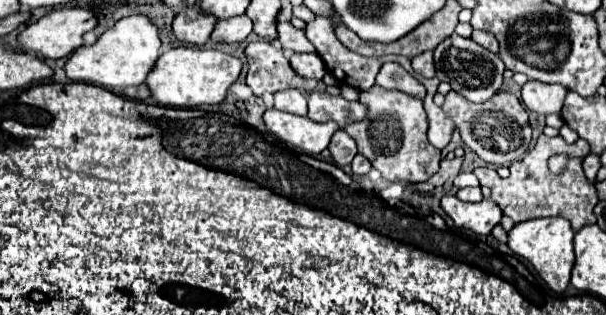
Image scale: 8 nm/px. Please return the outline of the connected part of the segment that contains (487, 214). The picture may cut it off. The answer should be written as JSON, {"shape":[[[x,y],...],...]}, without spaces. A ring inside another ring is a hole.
{"shape":[[[447,193],[441,199],[441,209],[453,219],[455,227],[463,227],[479,235],[489,235],[491,229],[501,221],[501,209],[491,199],[465,203]]]}

